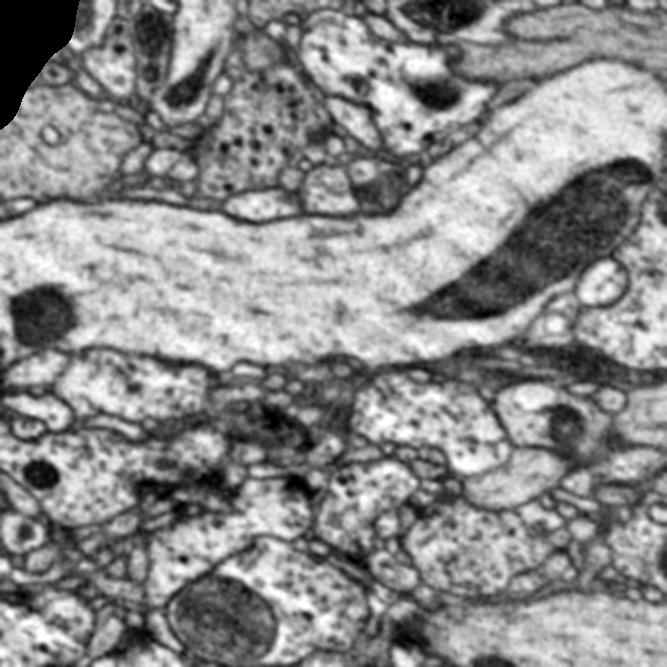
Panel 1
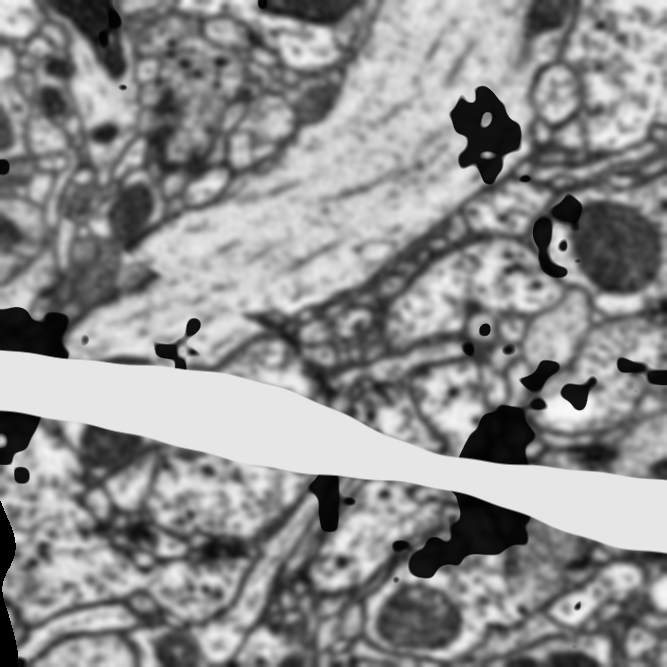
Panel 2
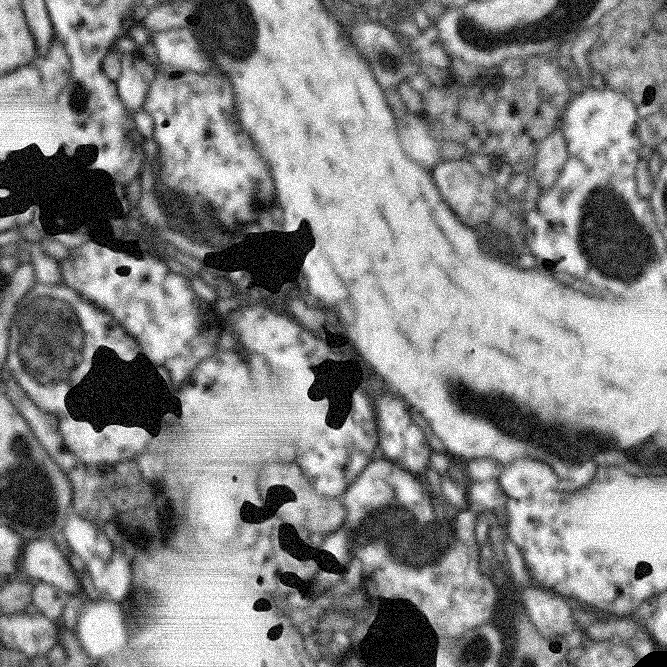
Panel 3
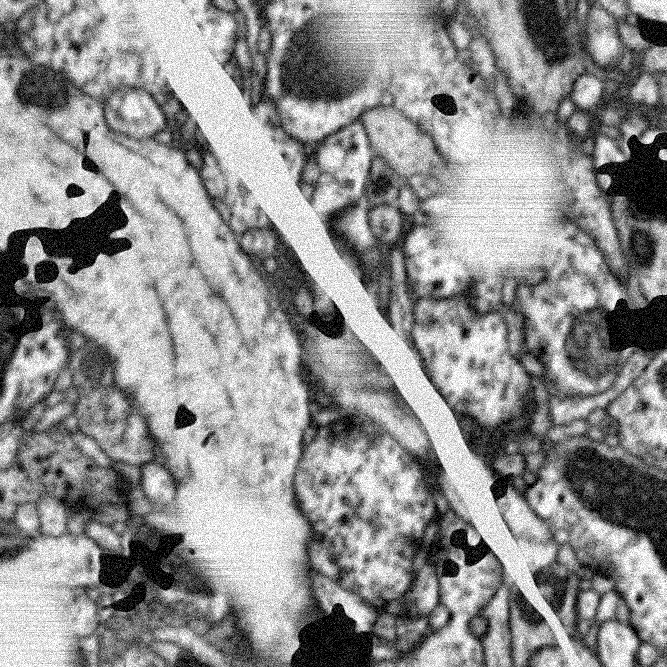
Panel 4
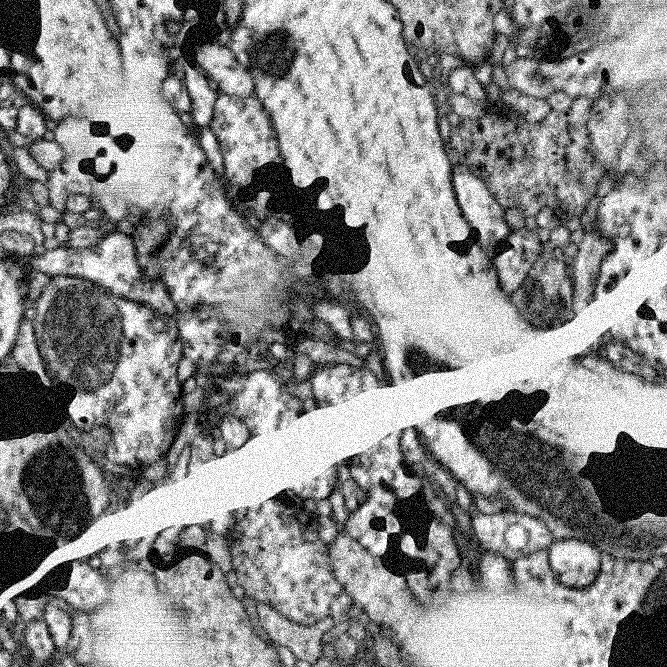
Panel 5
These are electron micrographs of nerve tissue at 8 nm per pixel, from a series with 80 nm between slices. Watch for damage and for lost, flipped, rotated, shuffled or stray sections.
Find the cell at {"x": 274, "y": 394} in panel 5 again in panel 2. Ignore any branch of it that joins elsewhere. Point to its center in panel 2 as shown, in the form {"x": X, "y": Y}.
{"x": 451, "y": 399}

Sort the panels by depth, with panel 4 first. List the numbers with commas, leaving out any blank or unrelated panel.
4, 2, 3, 1, 5

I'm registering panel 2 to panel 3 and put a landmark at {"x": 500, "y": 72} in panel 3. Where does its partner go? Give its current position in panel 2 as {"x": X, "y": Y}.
{"x": 146, "y": 89}

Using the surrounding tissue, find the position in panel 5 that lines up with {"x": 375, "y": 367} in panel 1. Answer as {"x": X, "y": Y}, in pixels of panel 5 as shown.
{"x": 377, "y": 366}

